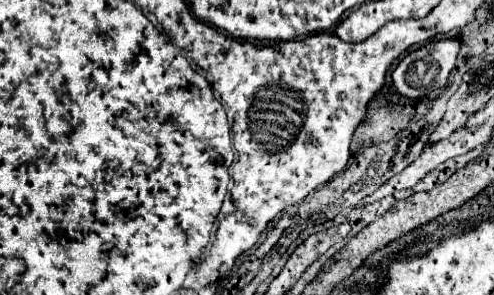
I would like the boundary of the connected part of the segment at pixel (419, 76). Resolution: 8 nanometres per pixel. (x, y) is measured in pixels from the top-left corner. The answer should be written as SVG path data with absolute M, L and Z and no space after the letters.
M439 39L439 41L431 41L411 53L407 53L399 61L399 65L395 67L395 71L391 75L397 91L405 97L415 99L415 97L425 97L431 91L443 89L447 85L447 77L449 77L451 69L455 67L455 59L457 59L459 49L461 49L461 43L457 39Z

